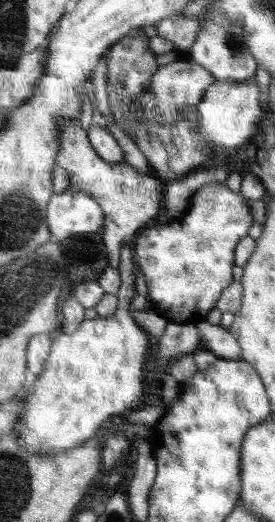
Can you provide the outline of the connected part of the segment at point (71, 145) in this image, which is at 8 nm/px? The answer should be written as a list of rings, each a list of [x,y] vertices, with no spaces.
[[[64,117],[60,127],[60,148],[56,165],[69,173],[69,187],[91,195],[95,203],[101,206],[104,213],[102,225],[103,243],[108,251],[110,266],[118,268],[120,253],[126,243],[131,242],[137,229],[143,228],[157,219],[164,209],[164,192],[157,183],[157,178],[146,173],[138,173],[133,166],[123,162],[105,161],[90,142],[89,132],[82,127],[80,121],[73,117]]]

